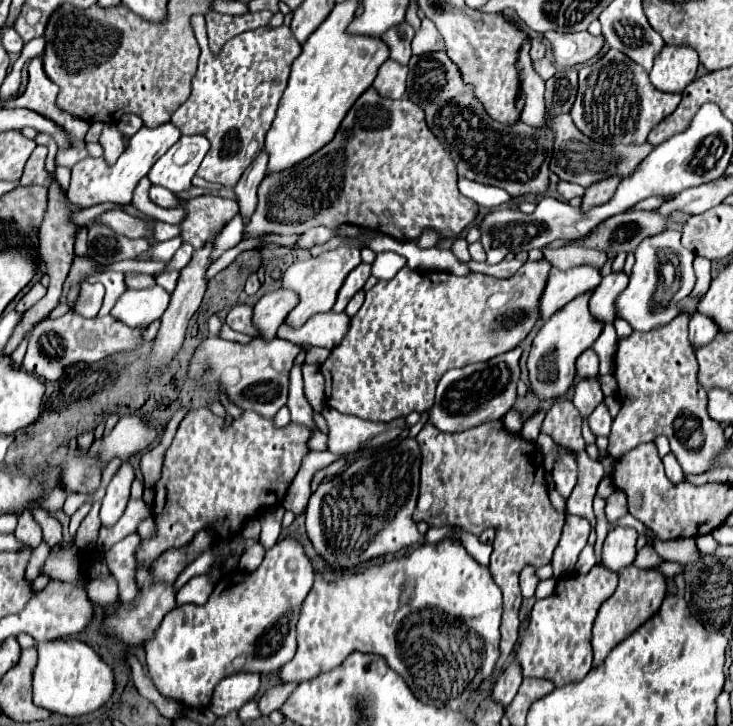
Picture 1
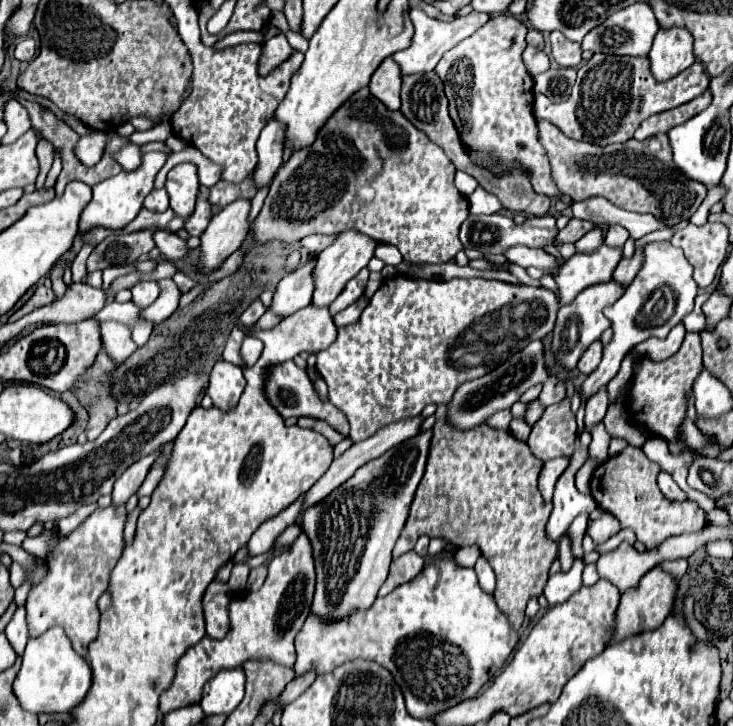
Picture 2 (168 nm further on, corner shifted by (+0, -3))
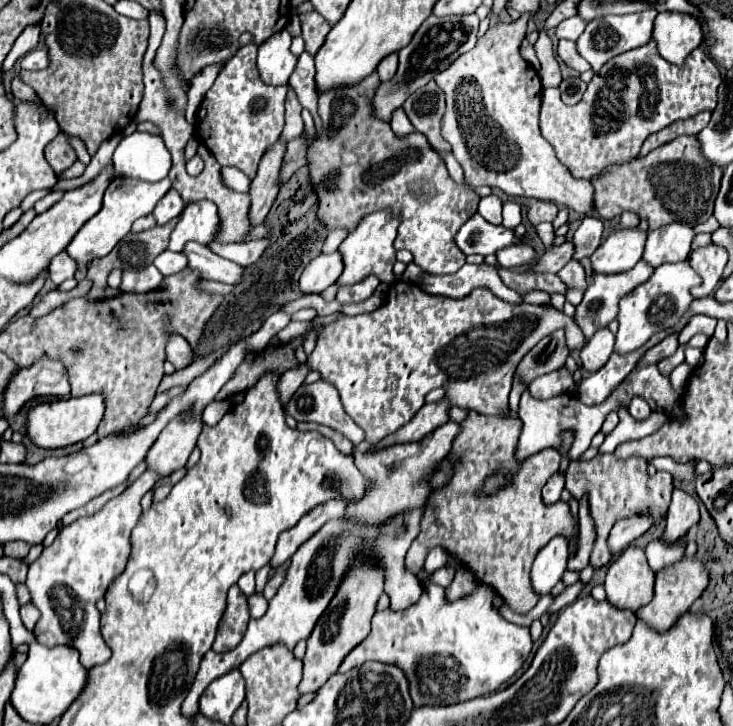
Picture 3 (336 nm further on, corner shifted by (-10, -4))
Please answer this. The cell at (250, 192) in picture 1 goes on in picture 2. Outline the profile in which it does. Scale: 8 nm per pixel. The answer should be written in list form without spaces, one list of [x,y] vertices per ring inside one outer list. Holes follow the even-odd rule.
[[[272,116],[268,120],[268,124],[264,126],[260,138],[258,138],[258,168],[254,170],[254,180],[258,184],[258,188],[266,186],[274,172],[280,168],[282,164],[282,148],[284,148],[284,138],[286,138],[286,128],[280,120],[276,120],[276,116]]]

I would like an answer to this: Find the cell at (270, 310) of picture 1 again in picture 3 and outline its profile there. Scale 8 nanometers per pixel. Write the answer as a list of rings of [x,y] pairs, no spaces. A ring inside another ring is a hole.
[[[340,253],[330,255],[318,255],[312,259],[306,269],[300,275],[300,289],[304,295],[316,293],[320,295],[324,289],[328,289],[342,273],[342,257]]]

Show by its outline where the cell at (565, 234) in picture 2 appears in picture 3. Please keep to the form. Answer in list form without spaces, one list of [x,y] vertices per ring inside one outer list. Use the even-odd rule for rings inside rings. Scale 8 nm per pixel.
[[[566,241],[558,247],[552,247],[550,251],[546,251],[542,257],[538,257],[536,265],[532,267],[532,271],[544,271],[544,273],[558,273],[574,255],[574,243]]]

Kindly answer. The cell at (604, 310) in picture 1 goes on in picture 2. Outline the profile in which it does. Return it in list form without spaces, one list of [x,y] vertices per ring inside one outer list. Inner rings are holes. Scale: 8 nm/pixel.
[[[644,246],[636,248],[634,250],[634,256],[632,258],[622,258],[616,272],[614,272],[614,278],[620,282],[620,284],[630,284],[634,280],[634,276],[638,274],[638,270],[642,268],[644,264]]]

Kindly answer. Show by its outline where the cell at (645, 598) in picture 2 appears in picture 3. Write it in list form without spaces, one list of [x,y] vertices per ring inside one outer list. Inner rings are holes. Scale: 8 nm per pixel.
[[[680,559],[678,563],[664,567],[656,573],[656,587],[654,587],[654,597],[648,605],[644,605],[642,609],[636,611],[636,617],[644,623],[648,623],[648,627],[656,629],[656,631],[666,631],[670,629],[678,617],[682,613],[686,613],[690,609],[690,605],[700,597],[700,593],[706,589],[708,585],[708,571],[704,569],[704,565],[696,559]]]

